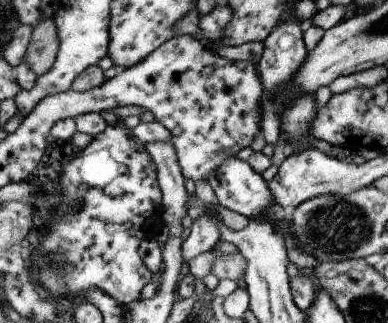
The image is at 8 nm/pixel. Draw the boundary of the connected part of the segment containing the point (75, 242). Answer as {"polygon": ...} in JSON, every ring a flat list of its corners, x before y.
{"polygon":[[119,119,118,124,108,124,104,131,94,136,82,154,62,168,61,179,57,183,63,196,57,210,50,213,52,216,48,235,37,245,35,251,27,254,29,265,33,263,34,268,38,268,39,280,43,285,40,289,46,288,51,299,60,296,71,298,92,288,102,288,121,305,129,305,130,302,140,300,144,287,157,279,144,264,139,248,142,240,153,239,162,230,166,210,157,164,148,152,147,145,134,139,133,129,127,128]]}

